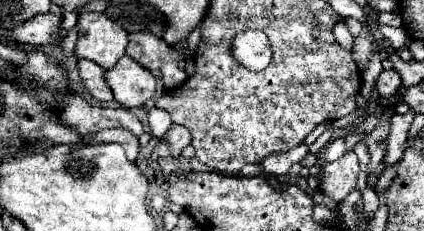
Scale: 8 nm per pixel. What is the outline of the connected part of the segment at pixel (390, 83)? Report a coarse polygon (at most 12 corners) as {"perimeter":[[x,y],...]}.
{"perimeter":[[395,69],[381,71],[375,83],[379,97],[391,99],[401,85]]}

